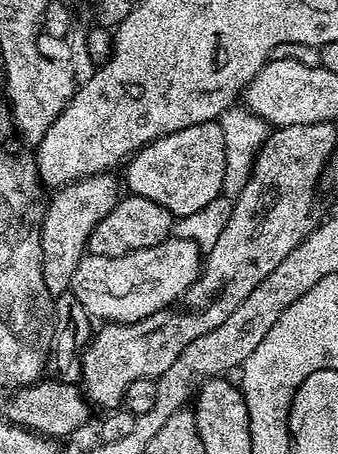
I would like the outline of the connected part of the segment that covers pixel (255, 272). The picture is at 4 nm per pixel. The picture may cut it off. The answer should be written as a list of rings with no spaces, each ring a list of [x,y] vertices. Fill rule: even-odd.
[[[260,154],[255,157],[255,164],[251,170],[251,177],[241,190],[241,194],[234,197],[229,222],[225,222],[225,230],[213,242],[211,248],[206,249],[205,259],[201,264],[199,276],[185,290],[181,297],[181,302],[176,303],[170,308],[162,308],[159,312],[149,314],[149,318],[141,318],[132,324],[116,324],[107,322],[102,325],[103,328],[94,333],[91,339],[87,341],[82,353],[83,361],[83,379],[81,387],[90,403],[98,406],[100,404],[103,410],[114,410],[123,404],[123,395],[127,393],[130,384],[137,380],[149,380],[158,378],[177,362],[181,355],[181,350],[189,346],[189,342],[201,338],[201,334],[209,334],[209,330],[221,326],[273,270],[285,259],[285,254],[293,250],[302,240],[305,239],[308,232],[313,227],[311,215],[315,212],[315,193],[317,185],[313,182],[313,174],[297,174],[295,172],[295,160],[291,168],[291,154]]]

